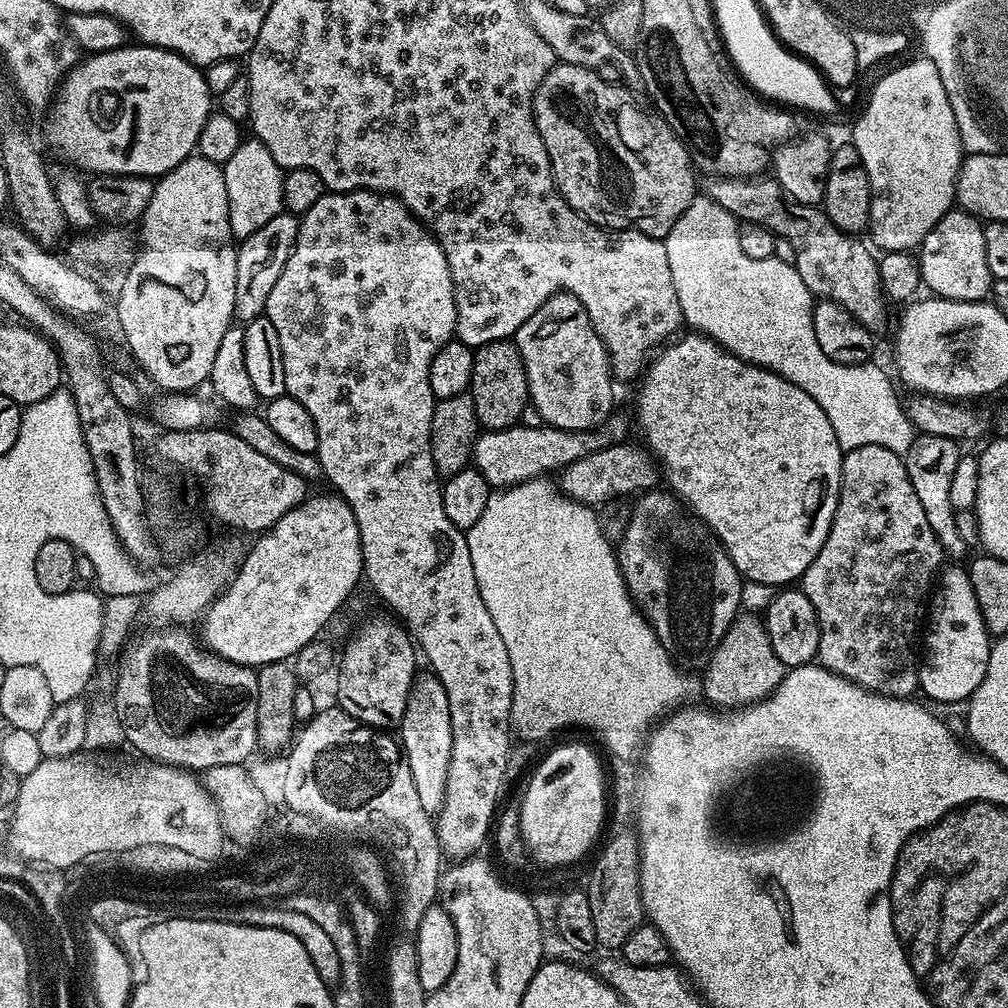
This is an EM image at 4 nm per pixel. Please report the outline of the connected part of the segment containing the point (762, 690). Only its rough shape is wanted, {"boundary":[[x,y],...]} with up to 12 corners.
{"boundary":[[740,614],[707,668],[704,696],[740,710],[771,696],[784,664],[765,621]]}

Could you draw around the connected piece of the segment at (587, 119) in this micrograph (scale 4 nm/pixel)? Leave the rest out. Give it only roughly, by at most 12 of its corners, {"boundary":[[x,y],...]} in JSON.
{"boundary":[[557,62],[532,94],[554,187],[655,240],[694,161],[623,83]]}

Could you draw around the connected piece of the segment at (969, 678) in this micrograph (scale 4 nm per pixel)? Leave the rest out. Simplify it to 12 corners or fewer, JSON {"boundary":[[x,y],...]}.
{"boundary":[[945,567],[931,593],[919,691],[967,701],[993,646],[974,586]]}

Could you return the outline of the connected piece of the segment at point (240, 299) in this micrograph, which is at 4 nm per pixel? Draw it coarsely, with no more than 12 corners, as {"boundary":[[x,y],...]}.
{"boundary":[[282,210],[236,249],[236,316],[253,320],[300,233]]}

